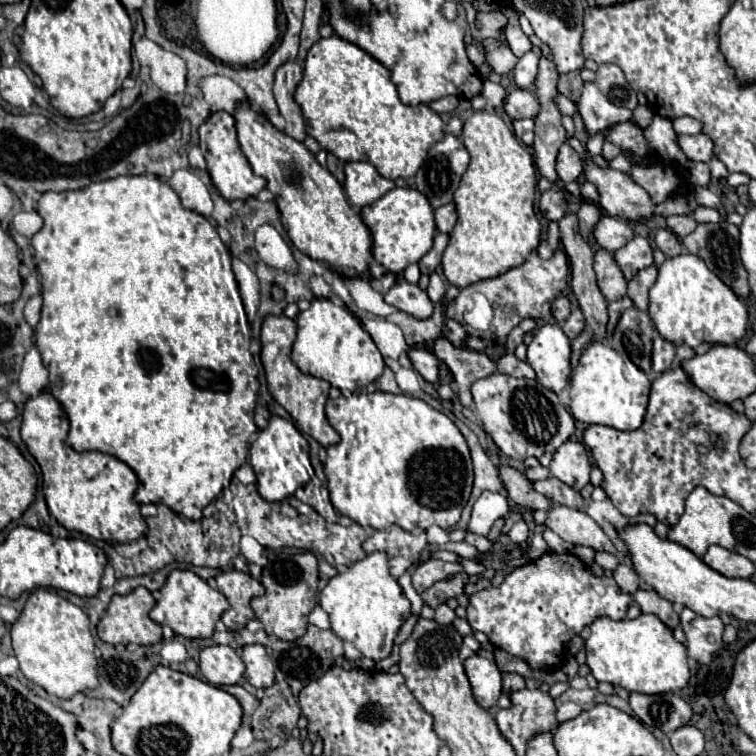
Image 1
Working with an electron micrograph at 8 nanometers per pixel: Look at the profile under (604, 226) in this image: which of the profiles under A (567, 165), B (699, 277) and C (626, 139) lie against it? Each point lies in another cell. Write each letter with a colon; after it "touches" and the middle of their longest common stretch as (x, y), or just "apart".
A: apart
B: apart
C: apart

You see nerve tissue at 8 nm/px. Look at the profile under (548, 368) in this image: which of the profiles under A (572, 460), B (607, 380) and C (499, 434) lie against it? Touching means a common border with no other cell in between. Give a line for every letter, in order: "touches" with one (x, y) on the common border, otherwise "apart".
A: apart
B: touches (570, 379)
C: touches (546, 387)

